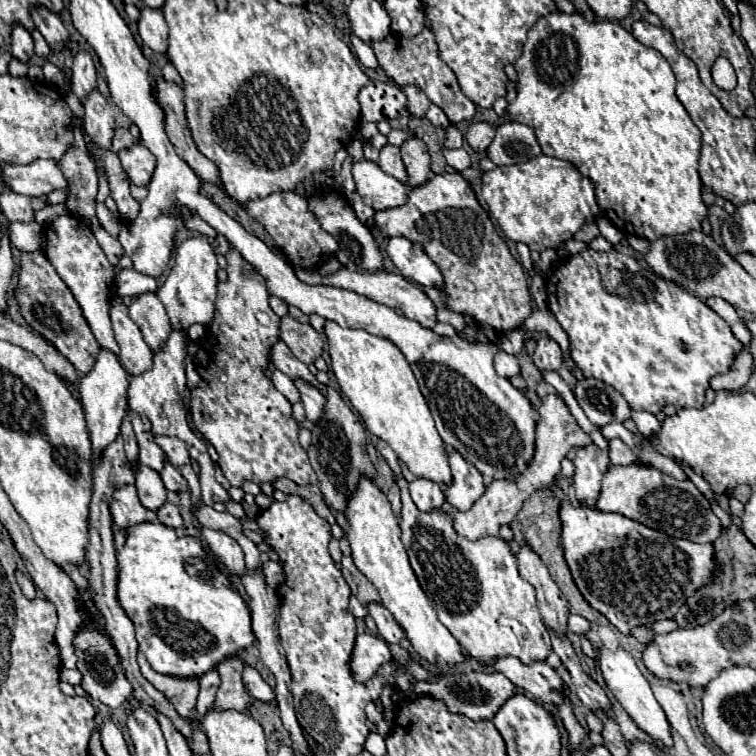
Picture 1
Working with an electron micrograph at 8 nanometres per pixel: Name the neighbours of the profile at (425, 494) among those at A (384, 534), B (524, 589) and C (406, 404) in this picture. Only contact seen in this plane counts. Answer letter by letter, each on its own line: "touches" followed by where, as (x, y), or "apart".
A: apart
B: touches (414, 501)
C: touches (430, 480)

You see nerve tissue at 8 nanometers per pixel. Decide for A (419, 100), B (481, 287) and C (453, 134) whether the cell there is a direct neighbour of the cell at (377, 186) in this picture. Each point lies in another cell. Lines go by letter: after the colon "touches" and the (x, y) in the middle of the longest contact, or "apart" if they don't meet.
A: apart
B: touches (396, 206)
C: apart

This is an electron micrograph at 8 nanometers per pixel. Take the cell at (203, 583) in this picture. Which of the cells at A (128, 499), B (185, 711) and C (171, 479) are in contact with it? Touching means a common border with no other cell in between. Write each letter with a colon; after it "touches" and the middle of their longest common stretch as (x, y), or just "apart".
A: touches (140, 523)
B: touches (161, 672)
C: apart

